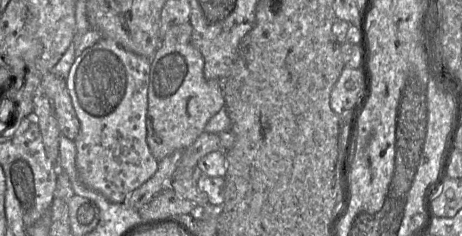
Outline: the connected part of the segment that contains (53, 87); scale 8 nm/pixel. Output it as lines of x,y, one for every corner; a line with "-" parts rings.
50,72
43,77
42,84
50,89
61,134
74,141
80,131
80,122
74,111
66,80

